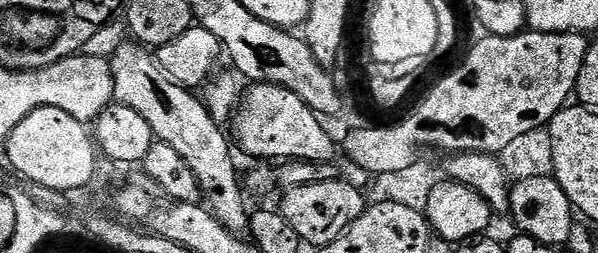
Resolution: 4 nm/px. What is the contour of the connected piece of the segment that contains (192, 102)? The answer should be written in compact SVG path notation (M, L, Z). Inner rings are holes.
M128 43L119 45L111 55L114 101L140 114L147 121L147 126L151 126L154 137L167 142L167 146L174 148L179 158L191 166L191 174L195 174L199 182L204 203L213 217L223 222L228 232L248 233L251 208L245 205L245 196L241 193L241 180L237 177L230 137L227 134L225 137L222 125L209 113L204 99L171 79L146 45Z

